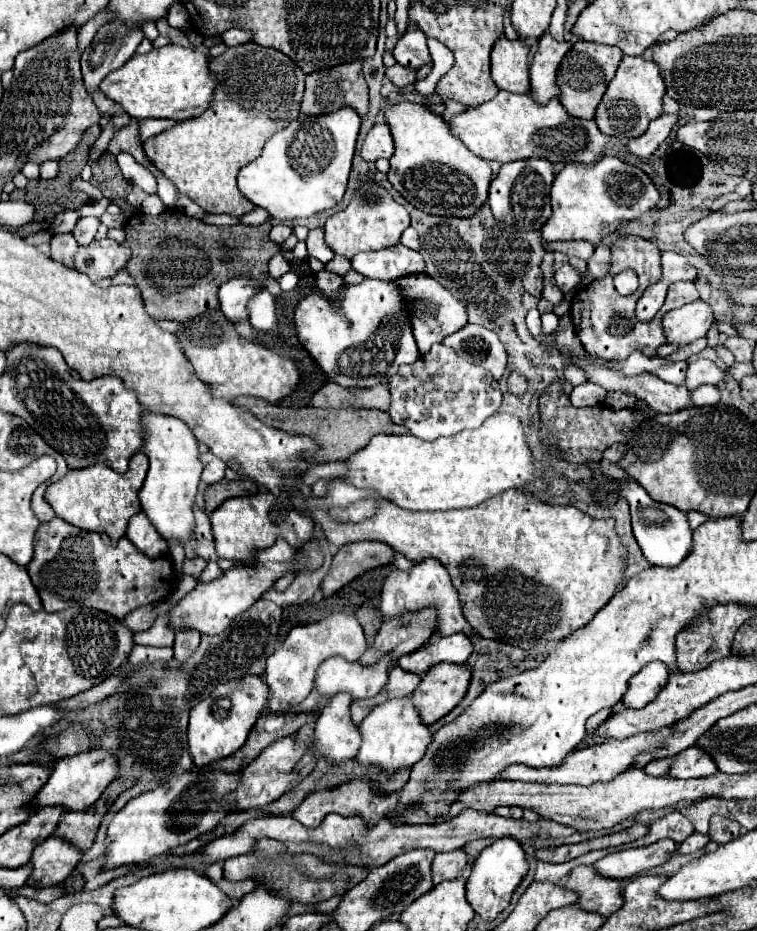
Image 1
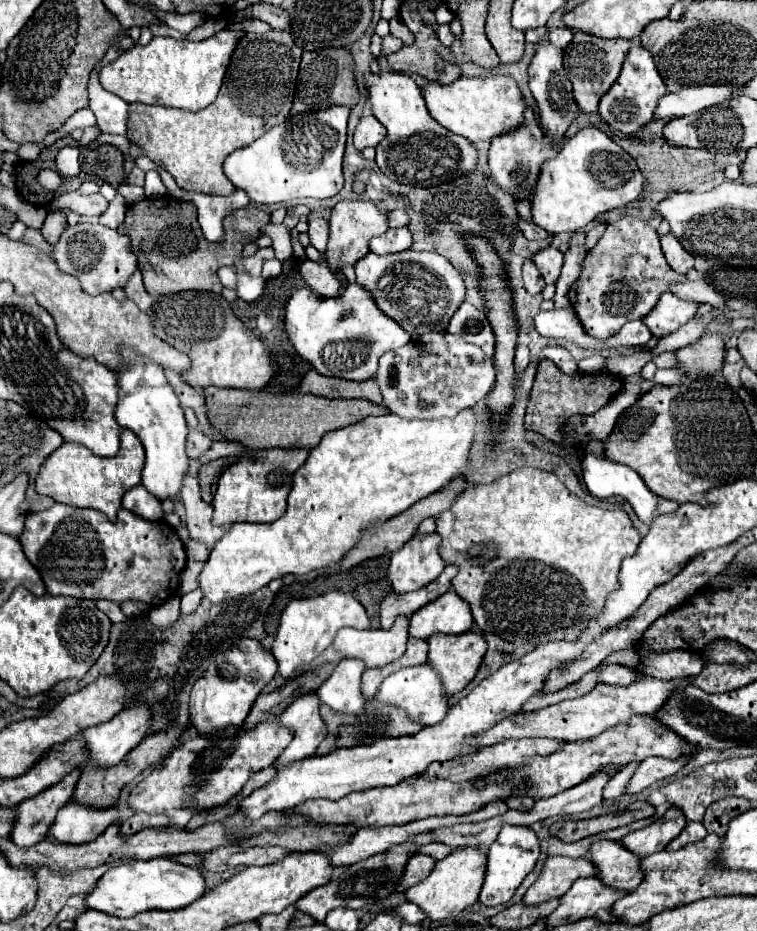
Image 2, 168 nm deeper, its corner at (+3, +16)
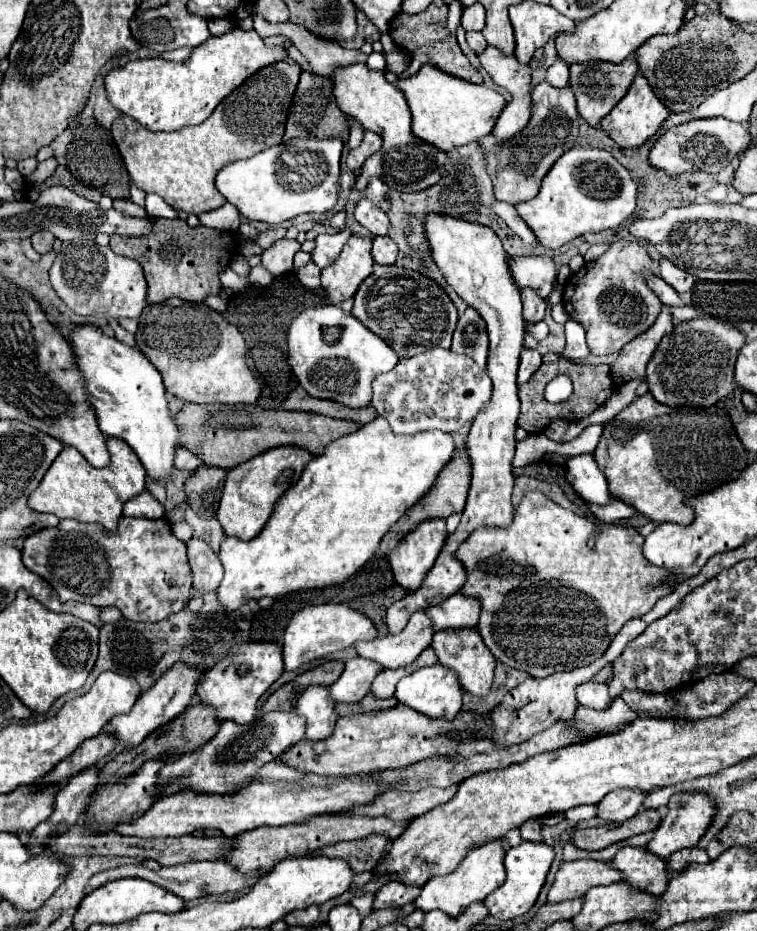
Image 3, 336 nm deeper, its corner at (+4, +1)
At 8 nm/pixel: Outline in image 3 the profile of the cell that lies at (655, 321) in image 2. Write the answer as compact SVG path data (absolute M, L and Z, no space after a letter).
M663 307L661 315L653 323L653 327L649 327L649 331L645 331L645 335L639 335L637 339L629 341L621 349L617 361L611 365L611 373L615 377L619 377L621 383L641 379L645 375L645 367L647 367L655 347L659 345L661 337L667 335L669 331L673 331L673 317L669 313L669 309Z

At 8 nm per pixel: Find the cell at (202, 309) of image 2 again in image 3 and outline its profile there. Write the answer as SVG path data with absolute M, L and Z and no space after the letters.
M177 297L167 299L163 303L155 303L143 309L139 317L139 329L135 333L135 341L141 353L161 371L165 391L173 397L191 403L257 403L259 397L259 383L249 371L245 363L245 341L237 327L223 321L223 317L207 307L205 303L189 303Z

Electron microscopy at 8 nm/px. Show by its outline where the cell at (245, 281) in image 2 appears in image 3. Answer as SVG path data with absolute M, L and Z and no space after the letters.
M225 267L225 271L219 275L219 279L221 279L221 283L225 285L225 287L229 287L231 291L235 291L235 293L241 293L243 289L247 289L249 287L249 279L247 277L239 277L235 271L231 271L229 267Z

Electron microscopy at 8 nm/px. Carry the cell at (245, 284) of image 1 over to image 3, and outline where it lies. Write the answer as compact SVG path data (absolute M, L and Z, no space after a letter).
M279 239L261 255L261 263L271 275L281 275L293 269L293 257L301 249L297 239Z

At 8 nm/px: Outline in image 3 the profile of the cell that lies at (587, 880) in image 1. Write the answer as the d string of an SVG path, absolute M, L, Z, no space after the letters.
M627 845L615 855L611 863L635 889L661 895L661 891L665 891L669 883L667 859L653 855L645 847Z

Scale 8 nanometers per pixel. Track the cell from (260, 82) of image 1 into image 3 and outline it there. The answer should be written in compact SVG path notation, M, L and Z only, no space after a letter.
M287 61L265 67L227 95L205 123L171 133L153 133L129 115L119 115L111 125L111 135L131 181L145 193L161 195L173 209L185 213L199 215L219 209L225 197L215 189L217 171L231 161L249 159L269 145L281 143L299 73L299 65Z

